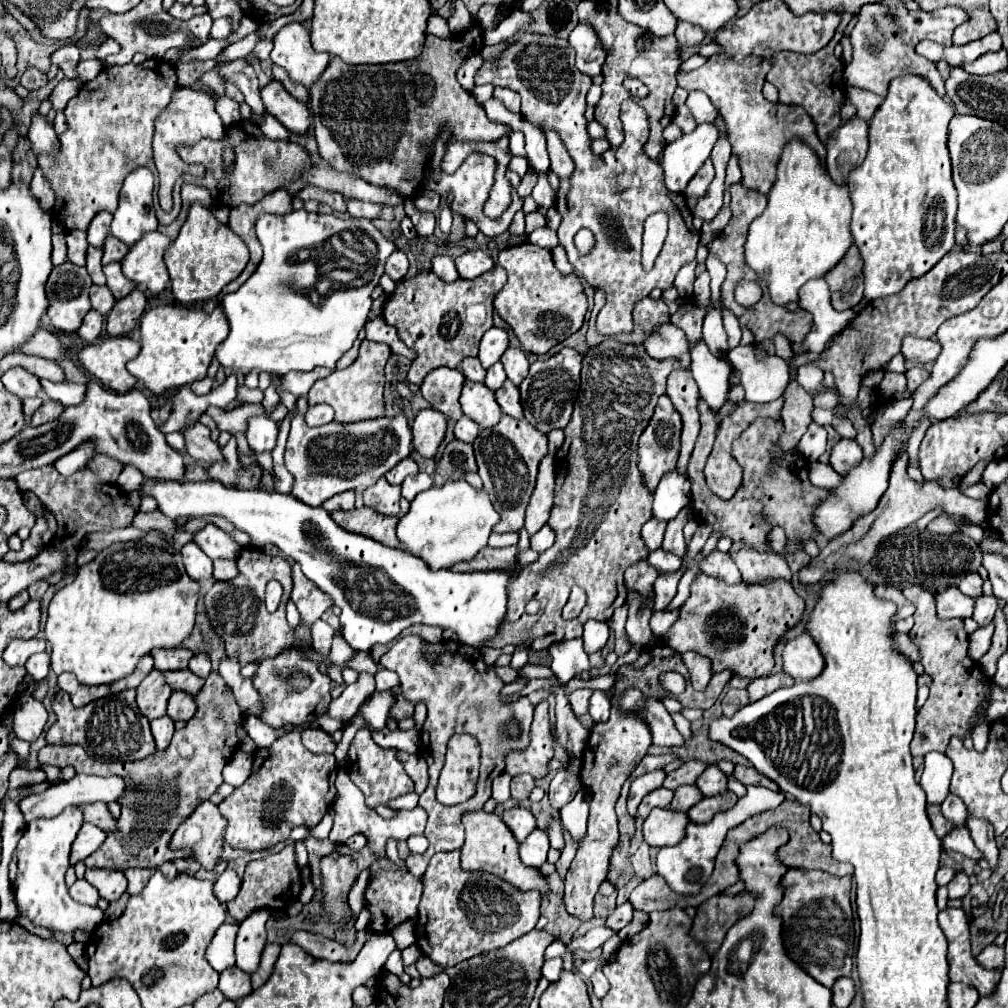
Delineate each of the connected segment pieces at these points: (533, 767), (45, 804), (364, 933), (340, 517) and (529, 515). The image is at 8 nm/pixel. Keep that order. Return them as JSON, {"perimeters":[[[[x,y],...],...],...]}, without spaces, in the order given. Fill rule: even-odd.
{"perimeters":[[[[541,702],[535,708],[529,748],[525,752],[509,754],[505,772],[509,776],[529,772],[535,780],[539,780],[549,774],[549,762],[553,758],[553,748],[555,748],[555,740],[553,740],[553,732],[549,724],[547,702]]],[[[77,774],[67,782],[61,784],[53,784],[49,786],[45,792],[41,794],[31,794],[27,798],[23,798],[19,802],[19,810],[25,818],[25,824],[37,820],[37,818],[53,818],[57,816],[61,810],[65,810],[67,806],[77,806],[77,804],[91,804],[91,802],[113,802],[117,800],[117,796],[123,792],[125,782],[119,776],[93,776],[93,774]]],[[[361,930],[355,944],[351,948],[345,948],[339,942],[333,942],[329,938],[323,938],[319,934],[307,934],[307,932],[295,932],[293,942],[301,946],[307,954],[319,960],[329,960],[329,962],[353,962],[363,948],[365,940],[373,934],[371,930]]],[[[363,506],[363,508],[349,510],[349,512],[331,512],[331,518],[347,532],[367,536],[371,540],[377,540],[377,542],[389,546],[389,548],[407,550],[395,536],[399,516],[385,516],[385,514],[375,512],[373,508]]],[[[545,456],[539,464],[537,484],[529,498],[529,506],[525,510],[525,528],[533,536],[549,518],[549,508],[553,504],[553,480],[555,480],[555,458]]]]}

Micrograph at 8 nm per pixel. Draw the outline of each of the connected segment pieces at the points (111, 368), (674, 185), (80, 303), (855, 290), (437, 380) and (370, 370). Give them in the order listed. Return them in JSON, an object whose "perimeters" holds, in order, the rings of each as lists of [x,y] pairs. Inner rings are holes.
{"perimeters":[[[[127,336],[103,338],[101,342],[89,344],[79,352],[79,364],[105,388],[123,394],[135,386],[135,380],[129,376],[125,364],[137,356],[137,352],[139,342]]],[[[699,124],[691,134],[683,134],[665,146],[659,164],[663,168],[663,180],[669,192],[681,194],[685,190],[689,180],[709,158],[717,138],[719,132],[715,124]]],[[[61,264],[55,266],[47,278],[45,292],[47,292],[47,316],[49,324],[57,332],[77,332],[81,320],[91,310],[89,304],[89,288],[91,280],[85,268],[75,264]]],[[[855,246],[831,268],[825,276],[825,282],[831,288],[831,306],[835,310],[847,310],[861,302],[863,298],[863,278],[861,278],[861,256]]],[[[437,368],[429,372],[421,384],[421,396],[447,418],[459,420],[463,416],[459,406],[459,394],[463,388],[465,376],[459,370]]],[[[361,342],[359,348],[359,358],[345,370],[335,370],[323,380],[317,380],[315,386],[309,392],[309,404],[319,404],[325,402],[335,410],[335,420],[337,422],[357,422],[357,420],[367,420],[367,418],[379,418],[383,416],[383,382],[385,382],[385,364],[389,360],[391,348],[387,344],[377,344],[377,342]]]]}

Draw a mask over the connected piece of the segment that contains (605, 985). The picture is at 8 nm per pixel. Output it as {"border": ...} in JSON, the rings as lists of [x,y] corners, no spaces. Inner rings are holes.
{"border":[[[602,969],[595,970],[595,974],[591,976],[591,984],[593,984],[593,992],[597,998],[603,998],[609,992],[609,982],[605,980]]]}

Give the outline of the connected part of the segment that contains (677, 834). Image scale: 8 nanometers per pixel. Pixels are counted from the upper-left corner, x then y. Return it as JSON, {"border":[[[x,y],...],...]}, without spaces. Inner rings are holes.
{"border":[[[653,808],[643,822],[643,838],[649,846],[673,846],[683,840],[685,824],[689,824],[687,814],[669,808]]]}

